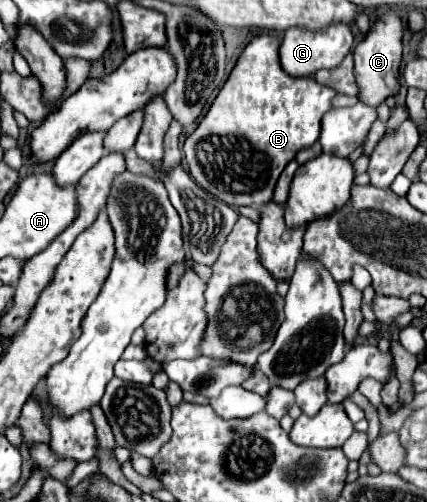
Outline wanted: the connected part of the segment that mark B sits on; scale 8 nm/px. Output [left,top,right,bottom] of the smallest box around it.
[184,35,338,207]

